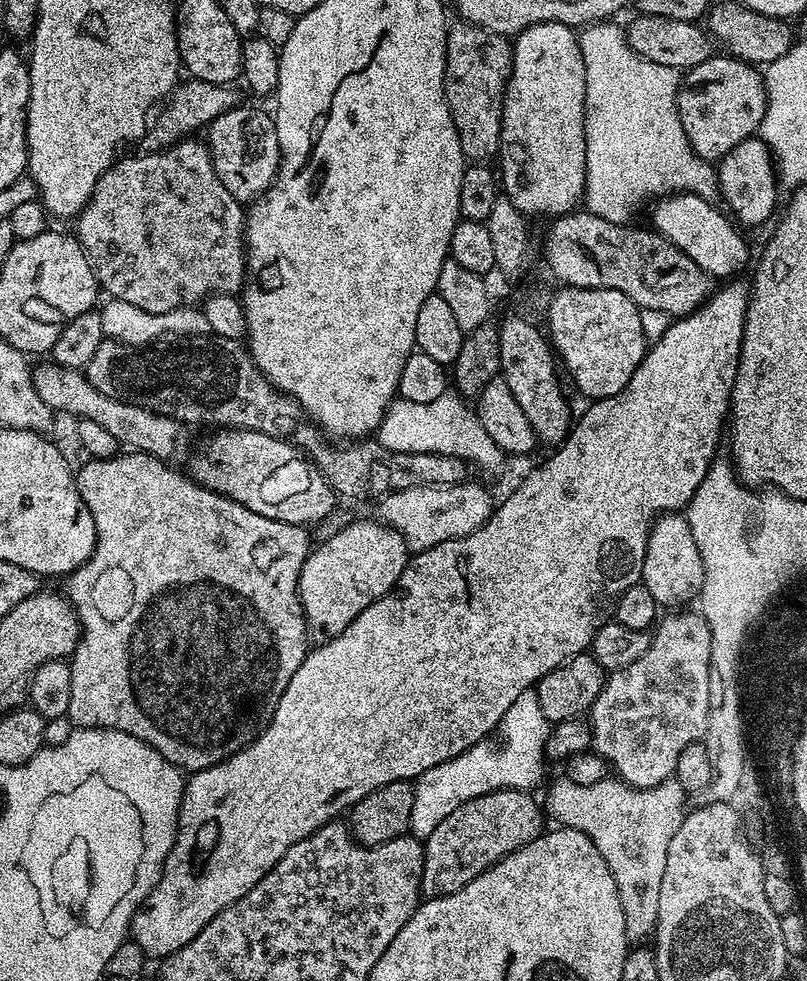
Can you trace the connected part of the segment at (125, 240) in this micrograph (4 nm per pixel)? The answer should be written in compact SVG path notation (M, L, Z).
M185 138L169 143L169 148L164 148L161 152L148 152L145 156L128 156L125 158L117 159L116 163L112 165L110 170L106 170L106 174L102 174L102 178L98 178L98 182L94 186L94 194L90 194L90 198L86 202L86 206L80 212L80 215L75 217L74 229L75 235L80 241L80 245L84 248L84 252L88 255L88 260L92 263L92 269L96 271L96 283L101 289L104 288L109 293L107 294L113 300L121 300L122 302L130 302L130 306L138 306L138 310L146 310L150 314L166 314L170 310L178 310L179 308L190 308L204 302L210 296L215 296L216 293L231 293L236 294L244 287L246 279L246 245L244 243L244 221L246 219L246 208L241 201L234 198L234 194L230 194L230 190L226 190L226 186L222 186L222 178L218 178L218 174L214 170L214 162L212 156L208 152L208 145L203 139L200 138Z

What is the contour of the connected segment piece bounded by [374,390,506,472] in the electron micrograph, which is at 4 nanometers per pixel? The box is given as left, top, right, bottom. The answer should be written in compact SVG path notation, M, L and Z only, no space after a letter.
M452 390L443 392L441 396L434 398L434 402L410 402L399 398L393 400L374 436L385 453L457 456L459 460L469 465L477 464L488 472L502 467L506 459L503 449L496 445L490 434L486 434L486 426L482 426L482 422L476 417L475 407L470 406L465 397Z

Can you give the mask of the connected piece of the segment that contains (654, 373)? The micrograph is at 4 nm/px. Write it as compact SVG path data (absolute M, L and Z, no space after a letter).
M728 282L724 289L713 291L711 297L704 301L703 305L691 312L689 316L682 316L673 319L669 323L668 329L655 337L654 346L649 347L647 353L642 358L642 362L638 366L638 370L634 370L632 380L626 382L626 386L618 394L614 394L610 398L602 398L599 402L589 403L588 409L584 413L579 413L578 419L575 421L574 427L569 431L568 437L564 439L563 444L559 445L558 450L552 456L552 460L544 460L537 468L532 468L528 472L528 477L505 498L504 501L495 505L492 517L481 526L478 530L474 530L470 534L466 534L457 540L447 540L433 548L427 548L425 552L417 552L409 559L406 570L400 575L400 581L396 583L396 587L388 593L387 596L378 598L378 602L374 602L370 606L366 606L366 610L362 610L362 614L358 614L358 618L354 618L354 622L350 622L350 626L346 626L346 630L342 630L342 634L338 634L338 638L328 640L324 644L316 644L315 647L309 651L308 655L304 657L302 666L298 666L296 676L290 678L290 682L286 686L286 690L280 699L280 706L274 710L271 721L264 725L264 731L248 745L243 748L241 752L233 752L230 758L226 758L222 764L215 764L210 766L203 772L191 773L190 779L184 785L184 803L180 806L180 813L178 814L178 826L176 827L176 844L170 850L168 860L162 865L163 875L159 877L158 883L152 888L152 893L144 900L136 915L132 917L130 925L131 939L144 950L145 957L163 958L169 955L170 950L181 948L185 940L192 939L193 935L200 931L201 927L208 923L209 919L216 915L221 908L228 908L234 900L248 891L249 887L256 883L257 879L264 875L265 871L272 867L273 863L280 859L288 845L295 844L298 838L303 838L312 833L313 830L320 827L322 822L327 822L340 811L343 810L344 804L351 806L359 802L362 796L365 796L371 789L381 788L384 783L389 780L411 780L415 781L419 773L430 770L434 764L441 764L446 762L449 756L457 756L462 754L464 749L470 747L474 742L484 742L489 739L488 732L495 733L498 725L504 720L504 709L510 706L510 702L514 698L518 698L520 692L526 691L530 686L535 685L539 677L550 674L552 668L556 668L563 661L567 660L570 654L580 654L585 651L586 646L591 645L592 636L598 634L602 622L609 619L610 613L615 609L617 597L623 595L625 589L631 587L634 582L641 579L641 564L646 558L647 554L647 540L650 525L653 523L654 517L658 510L676 510L680 507L680 500L682 502L690 501L694 498L696 493L696 486L702 482L705 471L712 465L716 446L720 442L720 420L725 420L730 414L730 390L734 386L734 378L736 377L736 362L738 359L738 349L742 338L744 337L744 313L746 311L746 288L740 284L732 284L736 282Z

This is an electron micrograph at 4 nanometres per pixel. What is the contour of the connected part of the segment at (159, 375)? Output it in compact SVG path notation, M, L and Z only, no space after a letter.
M189 334L181 336L179 338L161 338L155 341L154 349L156 348L156 356L144 346L129 346L127 344L121 344L118 340L103 339L98 346L98 350L94 352L94 356L90 358L86 367L86 375L88 380L94 386L94 390L102 390L102 394L106 394L106 398L114 398L115 400L121 400L122 402L131 402L131 404L137 404L143 408L148 408L152 412L157 412L163 416L169 416L175 420L183 422L185 425L193 426L192 424L212 424L208 426L215 426L217 429L222 428L245 428L251 432L261 432L262 434L270 434L270 438L280 439L296 439L299 445L304 445L309 438L311 438L311 431L318 427L315 420L304 411L304 407L297 404L295 400L291 398L280 399L277 393L272 387L272 383L267 380L262 373L258 370L258 366L252 360L252 354L248 351L247 347L239 339L237 340L225 340L221 339L219 343L215 339L209 338L204 334Z

